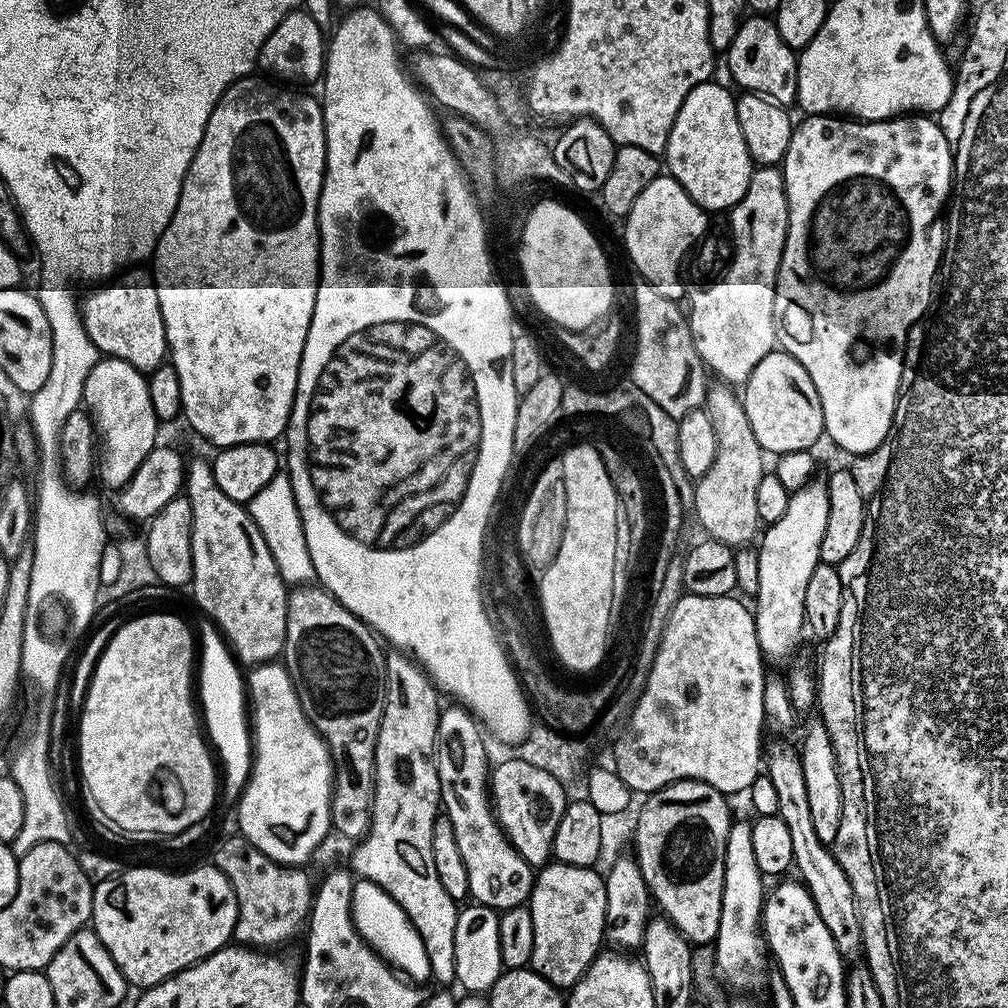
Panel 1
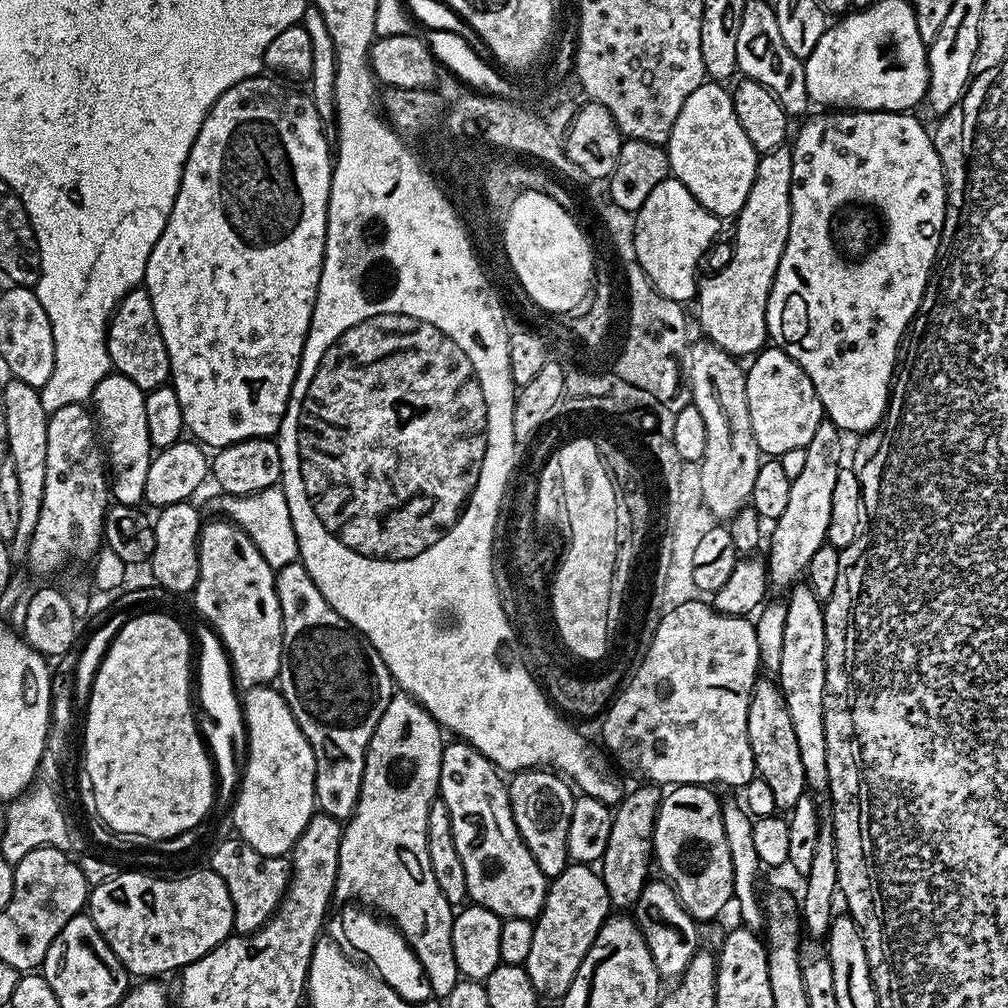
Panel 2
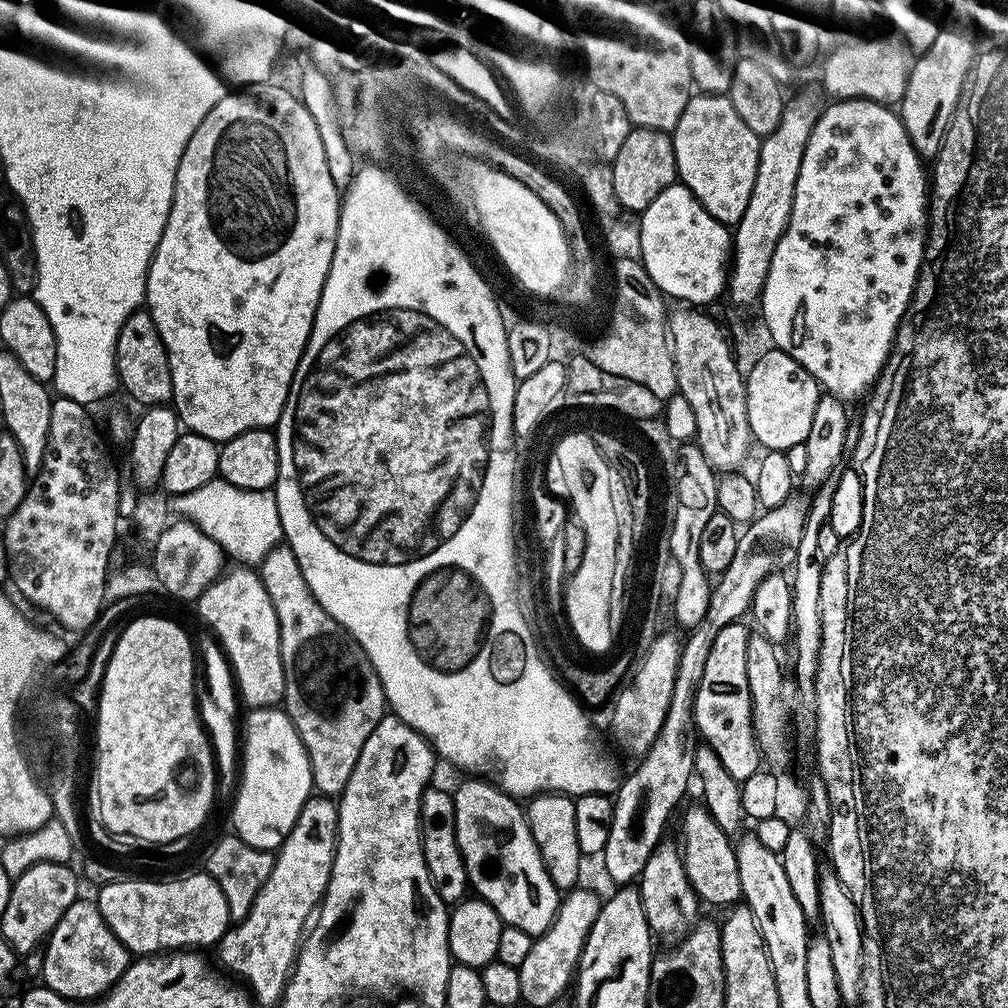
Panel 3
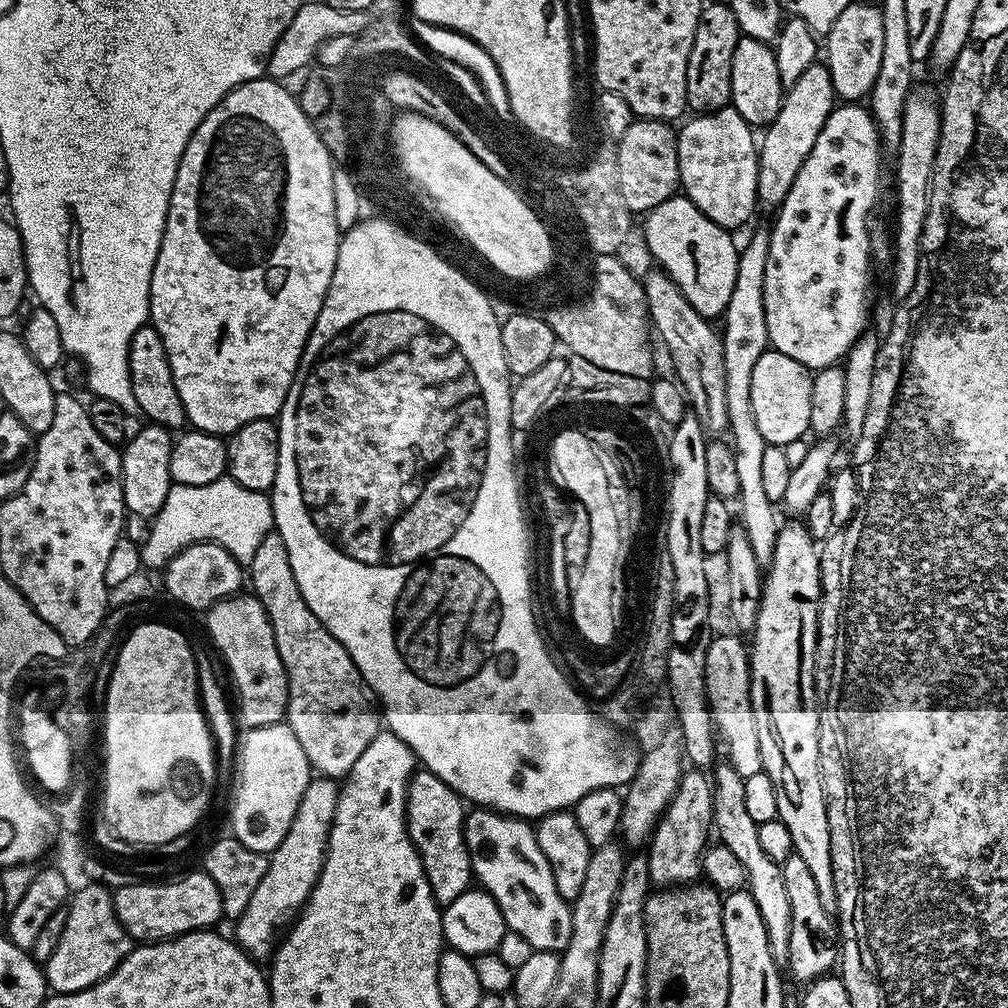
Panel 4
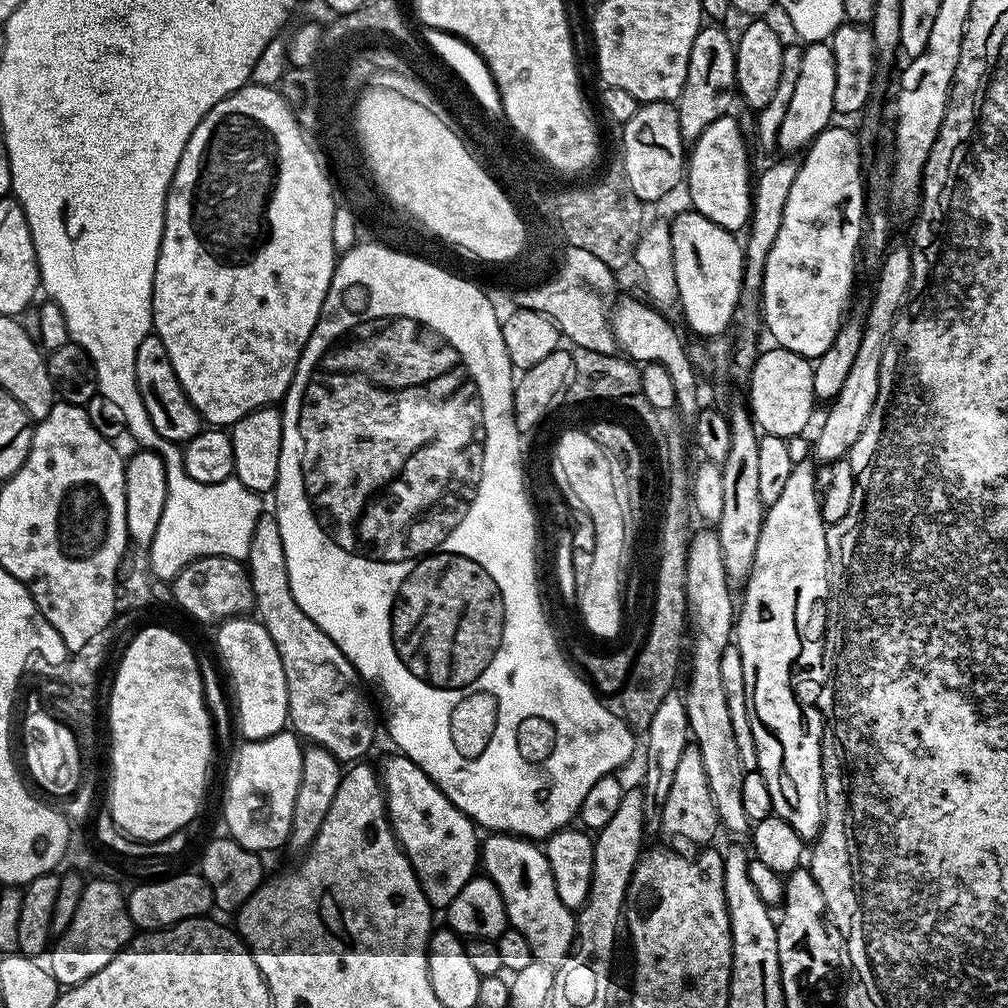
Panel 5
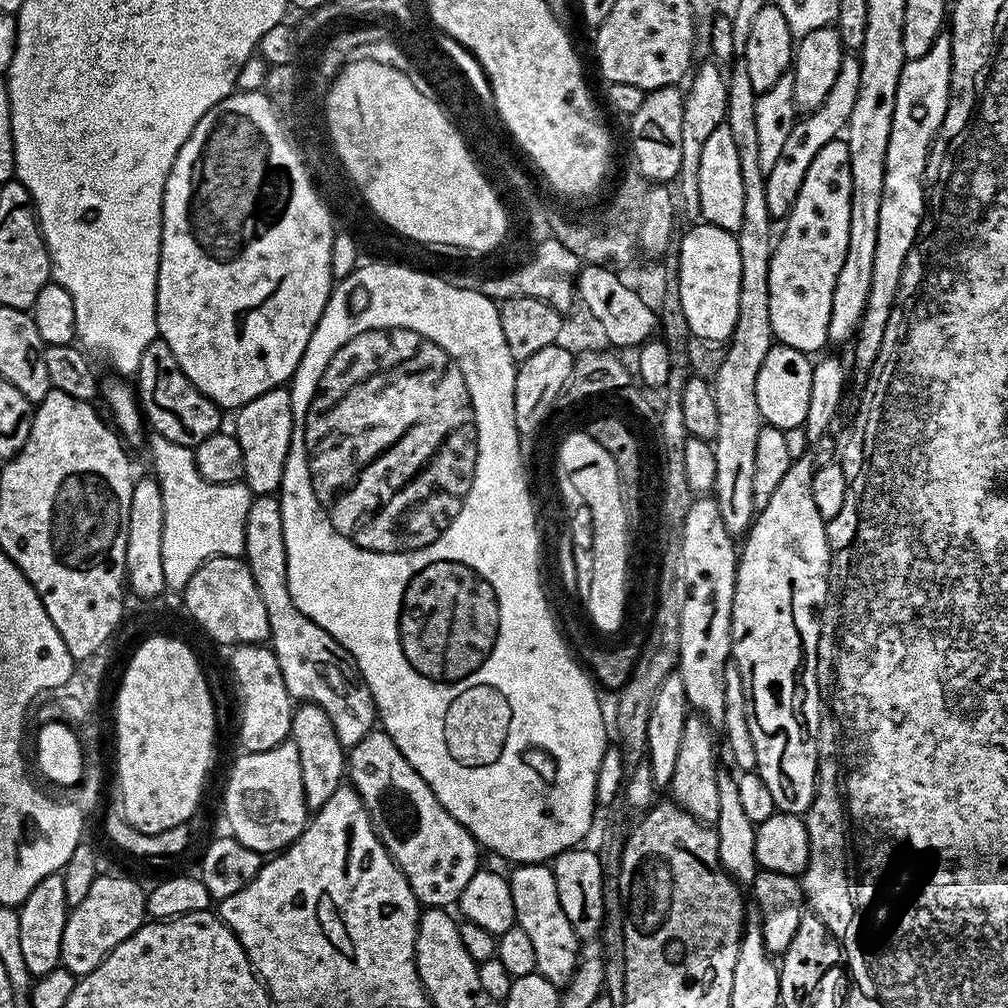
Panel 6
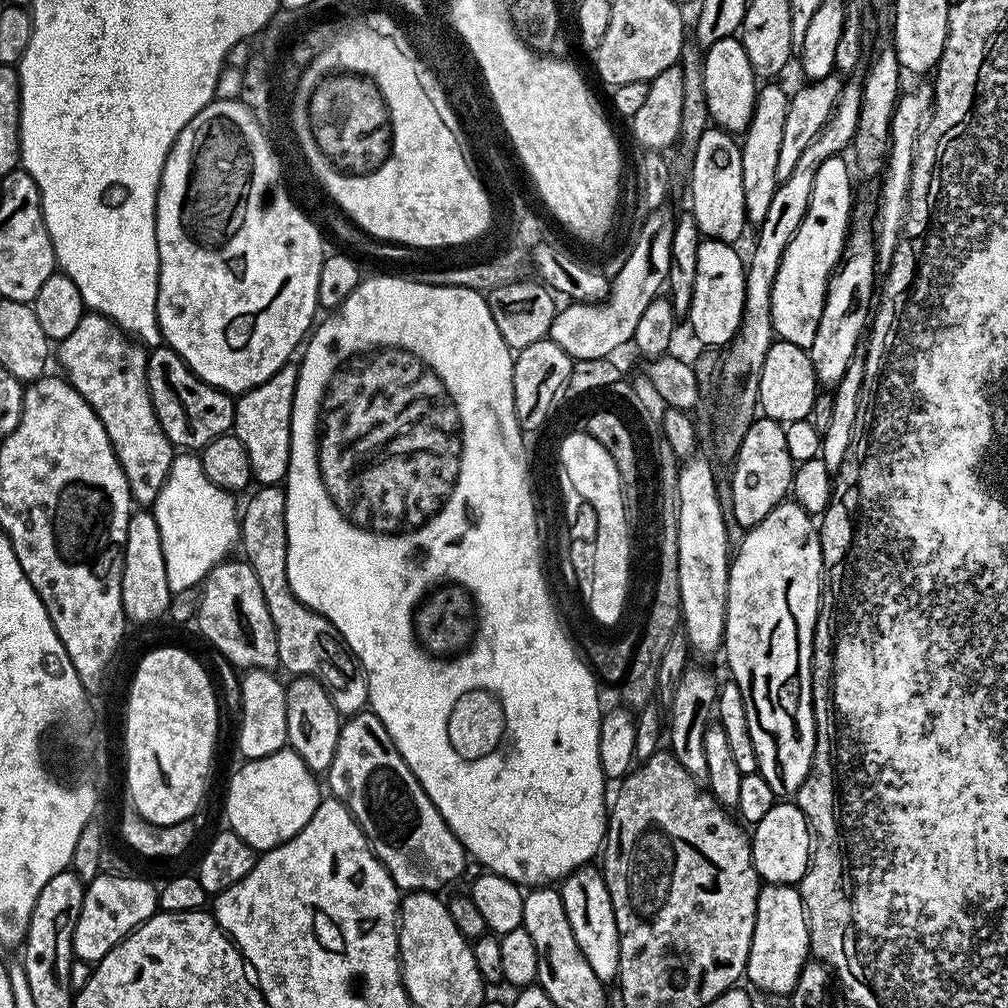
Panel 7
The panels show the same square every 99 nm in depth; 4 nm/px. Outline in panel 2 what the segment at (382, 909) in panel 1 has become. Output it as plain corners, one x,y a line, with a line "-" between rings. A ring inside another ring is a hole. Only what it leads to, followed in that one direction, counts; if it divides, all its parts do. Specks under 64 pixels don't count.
356,904
345,905
340,916
340,928
345,940
371,962
377,976
387,983
400,997
417,1004
433,997
432,987
425,976
411,946
395,925
378,917
373,911

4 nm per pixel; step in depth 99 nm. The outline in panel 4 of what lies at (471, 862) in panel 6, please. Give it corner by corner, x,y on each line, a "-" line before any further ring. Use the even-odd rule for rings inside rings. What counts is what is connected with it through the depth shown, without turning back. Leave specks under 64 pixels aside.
417,770
408,782
408,804
404,815
408,822
408,837
420,853
437,904
443,906
454,902
458,894
468,891
474,880
470,854
464,841
465,801
433,772

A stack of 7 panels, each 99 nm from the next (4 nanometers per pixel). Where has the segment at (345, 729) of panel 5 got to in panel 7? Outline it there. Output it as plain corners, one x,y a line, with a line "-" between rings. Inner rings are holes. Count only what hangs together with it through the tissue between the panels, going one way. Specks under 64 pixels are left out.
260,486
257,492
248,500
248,505
243,505
240,516
239,543
244,544
243,559
254,570
258,577
258,586
262,586
262,598
266,598
266,610
270,610
270,618
274,622
274,634
278,638
279,667
285,668
292,676
309,676
318,682
330,694
334,706
340,711
341,717
355,716
356,713
365,711
368,704
368,677
360,667
351,650
344,644
338,630
322,614
306,607
290,590
290,582
286,578
286,498
283,487

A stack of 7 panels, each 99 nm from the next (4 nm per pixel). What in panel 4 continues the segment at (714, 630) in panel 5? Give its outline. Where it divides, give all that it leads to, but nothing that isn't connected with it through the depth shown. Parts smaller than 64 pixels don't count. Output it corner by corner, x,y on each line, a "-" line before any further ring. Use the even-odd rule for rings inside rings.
717,763
710,772
710,779
712,781
712,826
715,835
720,835
717,836
719,843
724,844
726,850
730,850
730,854
734,854
734,858
738,858
738,862
742,862
742,866
748,875
746,881
747,891
751,892
754,902
758,902
758,910
762,910
762,922
766,922
766,938
770,942
772,956
776,960
777,965
784,966
788,963
788,920
790,918
790,906
786,898
786,882
782,882
782,874
780,873
781,865
777,861
772,860
770,854
766,854
766,850
762,850
762,845
758,843
760,825
754,822
754,818
750,818
750,813
746,810
744,777
738,774
738,770
734,770
732,763
723,763

